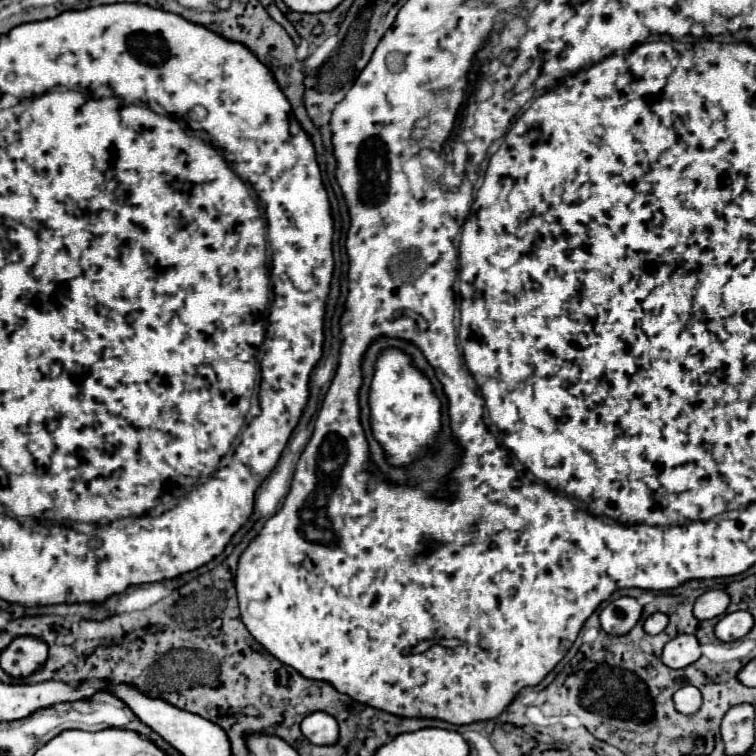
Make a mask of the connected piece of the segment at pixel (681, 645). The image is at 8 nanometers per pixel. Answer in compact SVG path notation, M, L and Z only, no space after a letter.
M680 634L664 646L662 662L670 668L686 668L702 656L698 638L694 634Z

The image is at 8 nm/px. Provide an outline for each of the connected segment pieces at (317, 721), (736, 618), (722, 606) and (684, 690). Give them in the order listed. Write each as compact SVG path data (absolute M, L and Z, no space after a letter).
M310 714L302 722L302 734L316 746L330 746L338 740L338 722L330 714Z
M732 612L724 614L716 624L716 638L722 642L734 642L744 638L754 626L754 618L750 612Z
M708 590L696 600L694 614L700 620L716 618L716 616L722 616L726 612L728 604L730 604L730 596L724 590Z
M692 684L682 686L680 690L676 690L674 696L672 696L672 700L674 700L676 710L682 712L682 714L694 714L702 706L702 694Z

